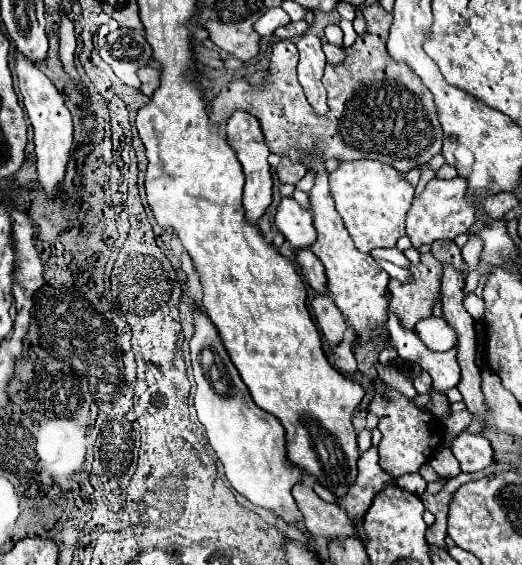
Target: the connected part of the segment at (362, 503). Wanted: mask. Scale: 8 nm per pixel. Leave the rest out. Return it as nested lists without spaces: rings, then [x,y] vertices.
[[[371,446],[367,452],[363,452],[357,462],[359,474],[357,474],[355,484],[349,488],[345,498],[337,500],[337,506],[343,506],[343,510],[347,510],[347,514],[351,514],[351,520],[355,522],[355,526],[357,526],[357,520],[365,516],[367,508],[373,502],[373,496],[379,490],[383,490],[389,480],[393,480],[391,474],[381,470],[377,460],[379,460],[377,446]]]

